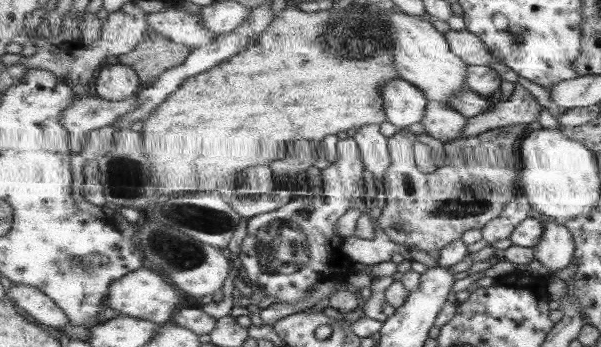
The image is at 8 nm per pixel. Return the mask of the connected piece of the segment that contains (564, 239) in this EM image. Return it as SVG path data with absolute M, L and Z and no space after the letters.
M541 221L545 233L535 247L535 259L542 262L552 273L568 267L573 261L577 243L572 232L559 221Z

